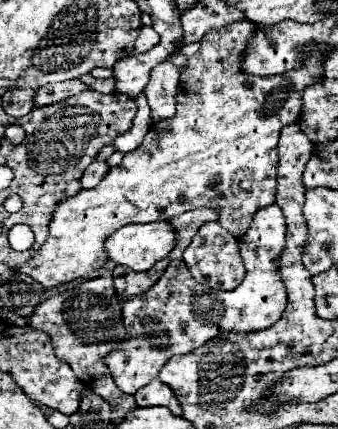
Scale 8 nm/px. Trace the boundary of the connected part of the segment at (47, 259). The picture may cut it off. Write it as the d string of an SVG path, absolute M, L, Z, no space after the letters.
M238 21L238 23L232 23L228 25L226 29L220 29L220 31L208 31L202 41L200 41L200 51L188 59L188 67L182 69L180 73L180 85L178 85L178 107L176 107L176 115L172 119L162 119L158 123L154 123L148 131L148 135L144 137L144 143L126 153L122 163L118 167L112 167L106 177L92 189L82 189L78 195L74 197L68 197L68 199L62 199L54 211L54 217L50 221L50 235L48 239L44 241L44 245L36 251L34 259L30 259L30 263L24 263L18 267L18 271L30 275L34 281L38 281L42 287L54 287L58 283L66 283L66 281L72 281L76 277L90 277L94 269L102 267L106 263L106 253L104 253L104 239L114 233L116 229L120 229L122 225L128 225L128 223L150 223L150 221L158 221L158 219L170 219L174 215L180 215L184 211L190 211L190 209L198 209L198 207L214 207L218 209L218 223L230 231L234 237L240 237L242 231L248 229L250 221L252 221L252 215L260 209L260 207L266 207L266 205L272 205L274 199L276 199L276 165L278 165L278 135L280 135L280 129L288 123L294 123L298 121L300 117L300 107L302 107L302 99L300 95L294 95L294 91L302 91L306 85L310 83L316 83L320 81L322 77L322 67L318 67L320 59L322 59L322 45L310 45L304 49L304 69L300 71L290 71L286 73L286 77L280 77L280 75L274 75L274 77L252 77L252 75L246 75L240 71L240 53L244 51L246 47L246 41L252 37L254 33L254 25L250 21Z

